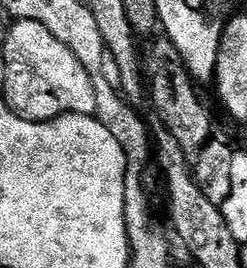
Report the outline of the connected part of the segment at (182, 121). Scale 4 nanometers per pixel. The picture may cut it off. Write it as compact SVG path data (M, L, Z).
M167 36L157 37L146 46L146 86L150 91L150 102L156 105L159 121L178 140L182 152L189 156L200 153L204 145L213 137L212 114L204 107L202 99L196 95L197 83L188 74L186 64L174 48L174 44Z

